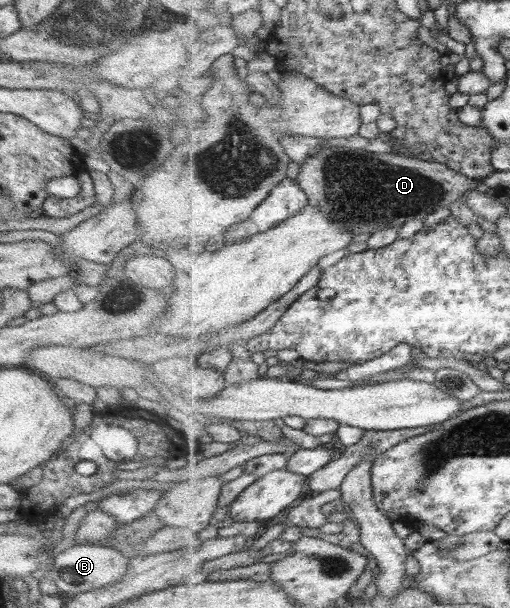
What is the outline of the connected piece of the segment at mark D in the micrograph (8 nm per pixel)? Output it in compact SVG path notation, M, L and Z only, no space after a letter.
M346 146L327 148L308 156L301 164L297 183L309 196L309 204L319 206L335 224L349 228L354 235L374 234L392 226L401 227L411 218L423 220L441 206L450 206L457 200L465 200L467 193L480 185L480 179L468 178L447 164L410 157L407 152L378 154L368 150L354 150Z

